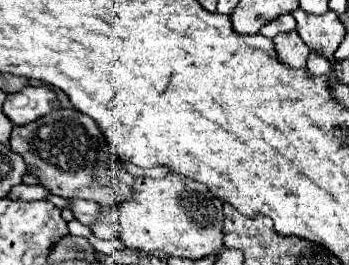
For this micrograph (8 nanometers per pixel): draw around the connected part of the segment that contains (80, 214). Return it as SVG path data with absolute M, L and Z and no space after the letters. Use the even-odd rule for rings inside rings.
M71 198L67 202L69 202L67 208L73 212L75 220L79 220L85 226L89 226L91 222L95 222L95 218L99 214L99 204L89 202L89 200L75 200L75 198Z

